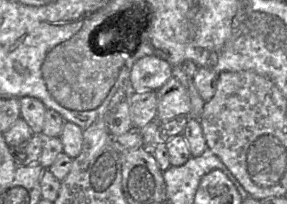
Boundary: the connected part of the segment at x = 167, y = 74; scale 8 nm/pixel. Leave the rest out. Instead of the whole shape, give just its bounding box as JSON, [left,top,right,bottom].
[128,56,172,92]

